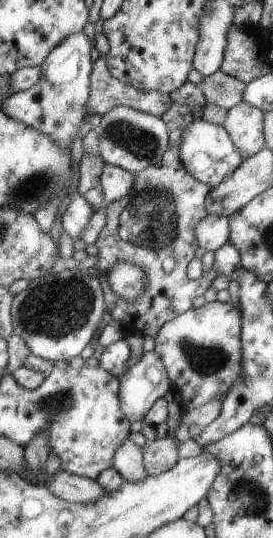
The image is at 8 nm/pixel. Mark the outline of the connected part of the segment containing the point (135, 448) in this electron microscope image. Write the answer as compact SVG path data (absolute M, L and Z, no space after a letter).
M130 439L124 440L116 450L113 466L122 474L125 481L137 482L148 476L142 447Z

